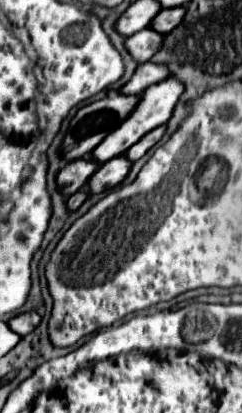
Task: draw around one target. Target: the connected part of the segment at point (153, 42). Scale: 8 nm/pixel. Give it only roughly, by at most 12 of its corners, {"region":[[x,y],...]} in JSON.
{"region":[[153,29],[127,37],[125,47],[137,63],[151,59],[163,35]]}

